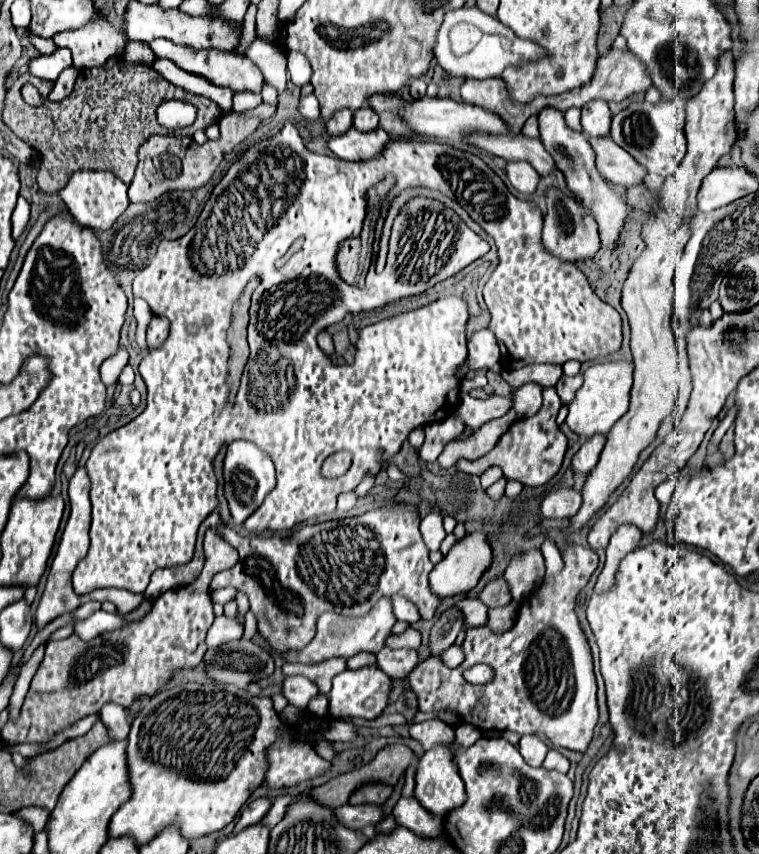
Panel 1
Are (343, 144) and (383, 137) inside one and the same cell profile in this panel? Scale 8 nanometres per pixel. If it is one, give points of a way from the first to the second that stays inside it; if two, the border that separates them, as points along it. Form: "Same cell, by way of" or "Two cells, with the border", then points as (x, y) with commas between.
Same cell, by way of (365, 146)

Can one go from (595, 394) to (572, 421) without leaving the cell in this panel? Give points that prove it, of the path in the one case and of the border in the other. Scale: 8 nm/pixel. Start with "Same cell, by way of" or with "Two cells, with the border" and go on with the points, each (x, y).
Same cell, by way of (583, 407)

